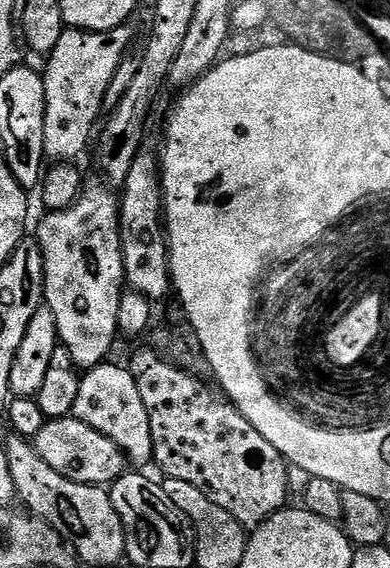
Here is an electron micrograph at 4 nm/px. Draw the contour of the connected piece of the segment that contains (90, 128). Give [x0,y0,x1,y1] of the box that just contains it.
[43,24,135,160]

